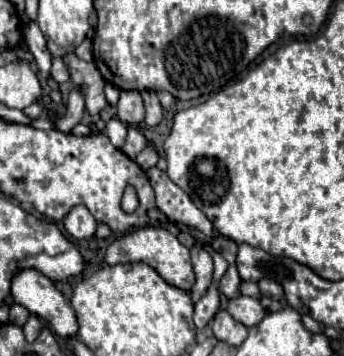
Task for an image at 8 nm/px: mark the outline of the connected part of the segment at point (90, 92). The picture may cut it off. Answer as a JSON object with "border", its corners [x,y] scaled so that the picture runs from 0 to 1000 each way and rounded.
{"border":[[[192,149],[180,160],[180,171],[198,188],[203,228],[215,239],[238,244],[244,272],[250,272],[250,306],[256,306],[256,317],[262,323],[291,317],[314,295],[314,284],[302,272],[302,239],[308,239],[308,228],[297,222],[297,211],[279,194],[279,183],[227,166],[215,149]]]}

